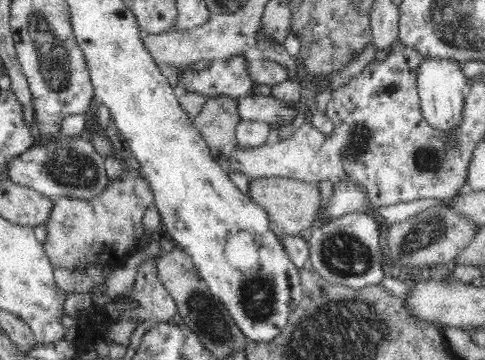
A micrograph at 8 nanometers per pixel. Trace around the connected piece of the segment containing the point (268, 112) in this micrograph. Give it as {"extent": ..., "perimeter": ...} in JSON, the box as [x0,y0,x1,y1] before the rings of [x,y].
{"extent":[235,94,298,127],"perimeter":[[[248,94],[235,98],[235,102],[240,119],[268,122],[275,127],[282,120],[294,121],[298,115],[297,107],[283,105],[271,96]]]}

